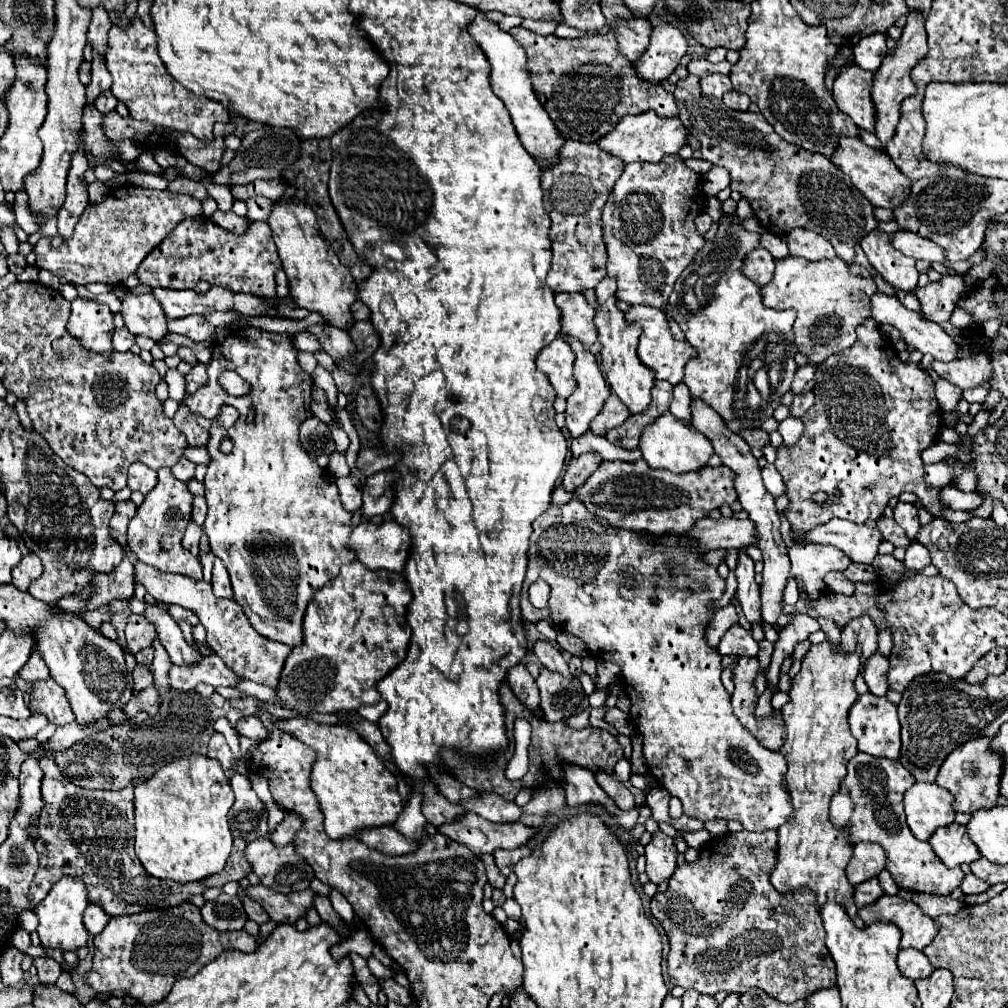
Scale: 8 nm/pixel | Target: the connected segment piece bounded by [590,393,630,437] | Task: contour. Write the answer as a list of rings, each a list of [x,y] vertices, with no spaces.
[[[612,393],[610,399],[606,401],[602,413],[598,413],[598,417],[590,423],[590,429],[592,429],[594,435],[604,437],[610,429],[622,425],[628,415],[630,413],[628,413],[626,405],[622,405],[622,401],[618,401],[618,397],[614,397],[614,393]]]

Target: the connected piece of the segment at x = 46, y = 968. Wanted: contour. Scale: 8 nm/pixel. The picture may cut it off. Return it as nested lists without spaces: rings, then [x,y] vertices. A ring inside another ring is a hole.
[[[36,957],[36,959],[34,959],[34,965],[36,965],[36,969],[38,969],[38,979],[40,979],[42,983],[56,983],[56,979],[58,979],[60,973],[62,973],[62,967],[60,967],[52,957],[46,957],[46,959]]]

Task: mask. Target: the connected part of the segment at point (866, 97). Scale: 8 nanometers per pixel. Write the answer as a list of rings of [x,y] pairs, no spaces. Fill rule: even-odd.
[[[846,65],[834,79],[834,101],[842,113],[846,113],[858,127],[874,131],[874,103],[870,99],[874,73],[860,69],[858,65]]]

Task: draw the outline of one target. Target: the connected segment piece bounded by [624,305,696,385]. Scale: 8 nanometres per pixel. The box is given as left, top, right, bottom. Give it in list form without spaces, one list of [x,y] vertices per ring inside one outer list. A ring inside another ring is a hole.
[[[634,305],[630,307],[626,313],[624,313],[626,321],[628,323],[640,323],[642,327],[642,337],[640,337],[640,343],[638,343],[638,357],[644,365],[652,367],[656,373],[658,373],[658,379],[664,379],[664,381],[670,381],[672,385],[680,383],[682,377],[684,377],[684,365],[690,357],[696,355],[696,351],[684,341],[676,341],[670,333],[670,327],[668,327],[668,317],[662,309],[654,309],[654,307],[642,307],[642,305]]]

